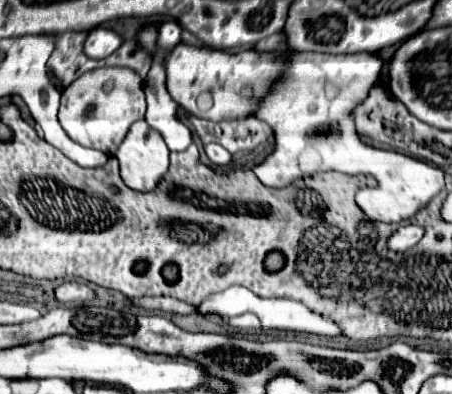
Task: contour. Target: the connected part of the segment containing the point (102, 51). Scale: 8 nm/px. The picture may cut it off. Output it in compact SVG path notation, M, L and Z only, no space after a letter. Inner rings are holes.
M97 28L97 30L89 32L89 40L85 42L85 50L87 50L89 58L99 60L99 58L105 58L111 52L115 52L115 48L119 48L119 42L121 42L121 38L115 32L105 30L105 28Z

